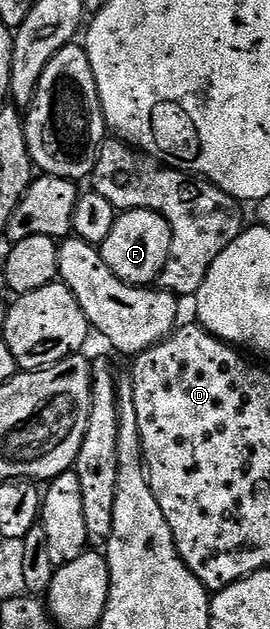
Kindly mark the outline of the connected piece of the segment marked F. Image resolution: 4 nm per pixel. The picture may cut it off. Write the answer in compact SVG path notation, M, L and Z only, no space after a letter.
M130 209L121 212L116 218L110 235L98 246L102 259L118 279L128 285L148 287L159 278L164 270L164 264L170 255L172 242L172 228L166 223L162 215L149 209Z

